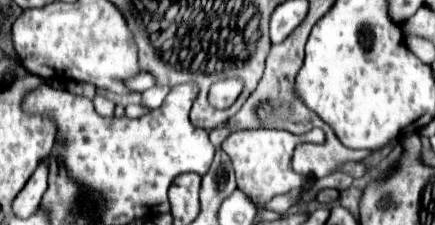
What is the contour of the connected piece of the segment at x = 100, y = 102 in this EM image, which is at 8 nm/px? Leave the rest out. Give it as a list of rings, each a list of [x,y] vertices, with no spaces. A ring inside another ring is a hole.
[[[96,95],[92,101],[94,101],[94,109],[96,109],[100,115],[104,115],[104,117],[114,115],[114,103],[112,103],[110,99],[106,99],[106,97],[102,97],[102,95]]]

